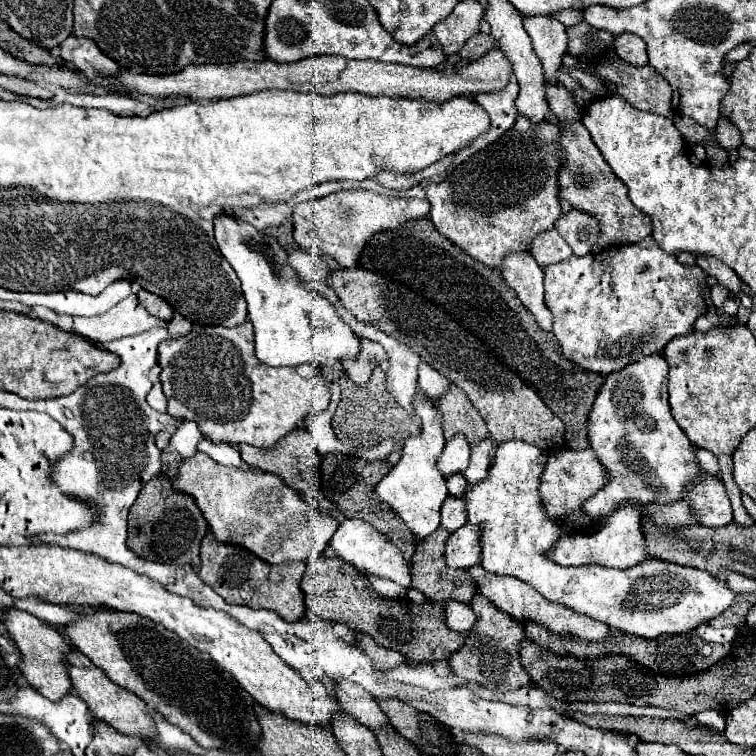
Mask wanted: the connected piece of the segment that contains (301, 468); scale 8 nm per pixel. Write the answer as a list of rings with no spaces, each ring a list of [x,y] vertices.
[[[296,428],[294,432],[290,432],[290,436],[284,436],[276,444],[276,448],[272,448],[270,452],[262,452],[260,448],[250,448],[248,444],[242,444],[240,446],[240,456],[248,466],[254,466],[254,468],[260,468],[264,472],[276,474],[278,478],[282,478],[282,482],[286,486],[304,494],[304,498],[312,506],[318,506],[318,510],[324,510],[324,512],[332,514],[334,504],[328,502],[320,492],[320,458],[318,458],[318,452],[316,452],[316,442],[314,442],[312,434],[306,432],[306,428]]]

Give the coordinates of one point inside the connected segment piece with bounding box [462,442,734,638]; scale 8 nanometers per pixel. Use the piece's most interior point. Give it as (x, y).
(655, 598)

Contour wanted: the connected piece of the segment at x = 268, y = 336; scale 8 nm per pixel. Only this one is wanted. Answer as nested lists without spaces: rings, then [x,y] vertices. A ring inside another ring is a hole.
[[[218,214],[214,218],[214,234],[222,256],[236,270],[242,290],[248,304],[248,318],[254,326],[254,342],[256,342],[256,358],[268,366],[298,366],[304,362],[324,366],[334,360],[354,360],[360,352],[360,338],[352,332],[350,326],[342,322],[334,306],[316,290],[308,288],[294,268],[288,266],[288,254],[282,250],[276,238],[258,232],[252,224],[238,220],[236,216]]]

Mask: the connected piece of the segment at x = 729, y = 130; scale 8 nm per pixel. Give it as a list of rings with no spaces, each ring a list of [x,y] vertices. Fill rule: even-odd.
[[[720,116],[718,120],[718,128],[716,128],[716,138],[720,142],[720,146],[724,150],[732,150],[732,148],[738,148],[742,142],[742,136],[740,136],[740,130],[736,128],[736,124],[732,124],[726,116]]]

